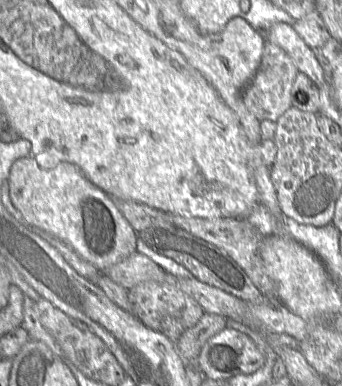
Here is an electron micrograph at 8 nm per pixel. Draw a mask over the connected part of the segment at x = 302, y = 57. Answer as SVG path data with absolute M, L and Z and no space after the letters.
M276 22L269 28L265 38L281 47L293 60L299 72L306 74L317 86L323 84L324 73L317 57L293 25Z

